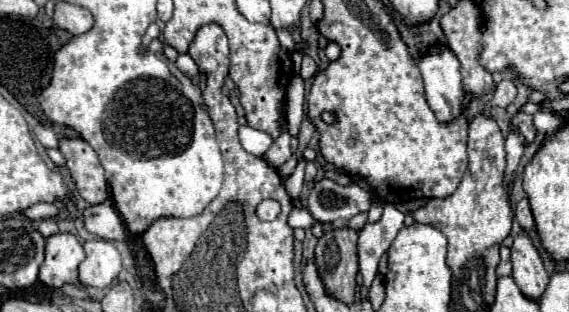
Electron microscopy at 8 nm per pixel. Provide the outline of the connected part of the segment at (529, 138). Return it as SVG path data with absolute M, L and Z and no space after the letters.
M518 110L512 118L510 118L510 124L524 136L524 144L528 146L528 144L532 144L534 142L534 138L536 138L536 128L534 128L534 116L530 116L530 114L526 114L526 112L522 112L522 110Z

